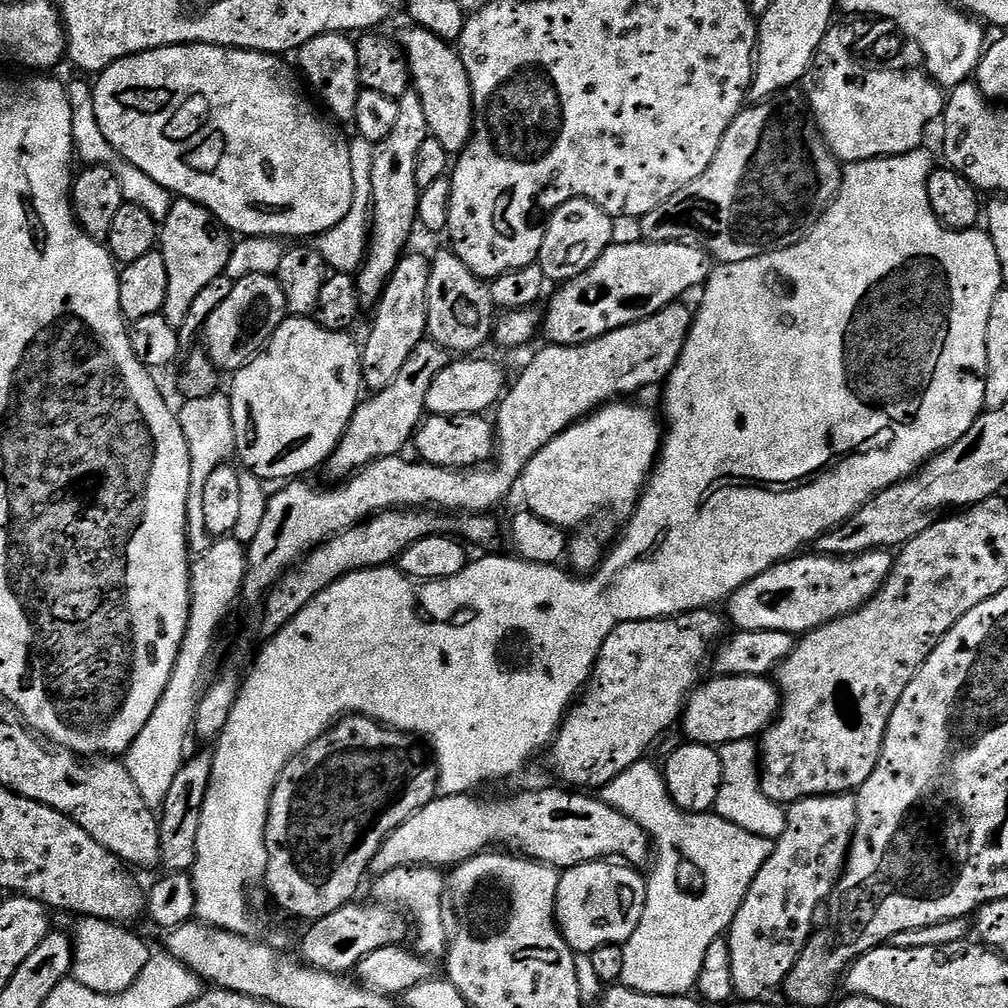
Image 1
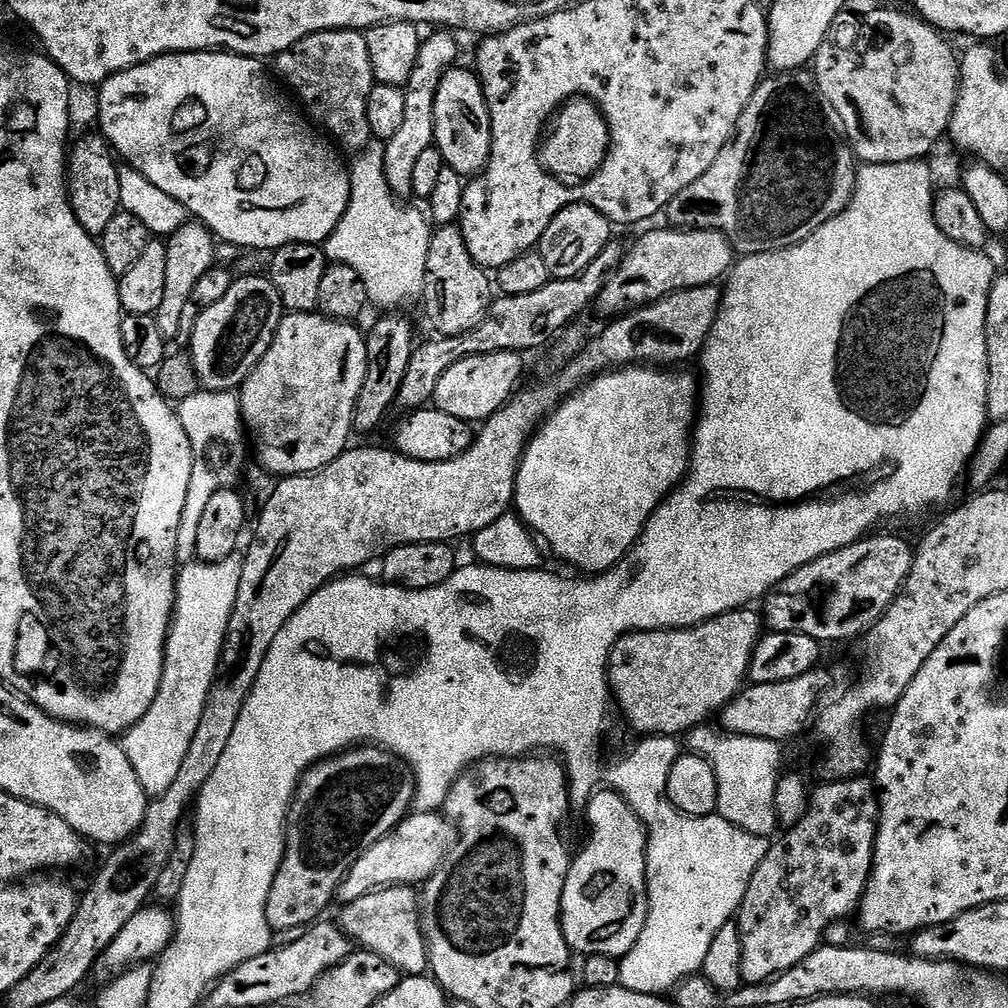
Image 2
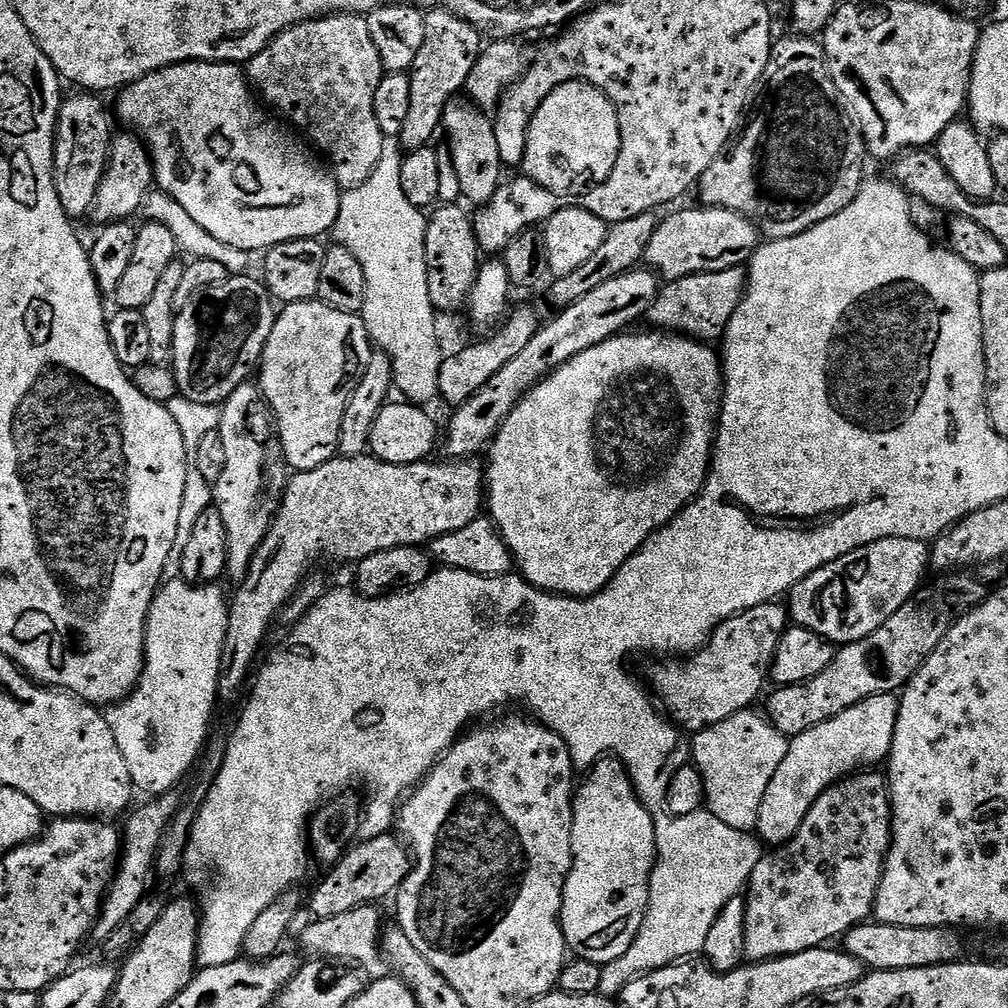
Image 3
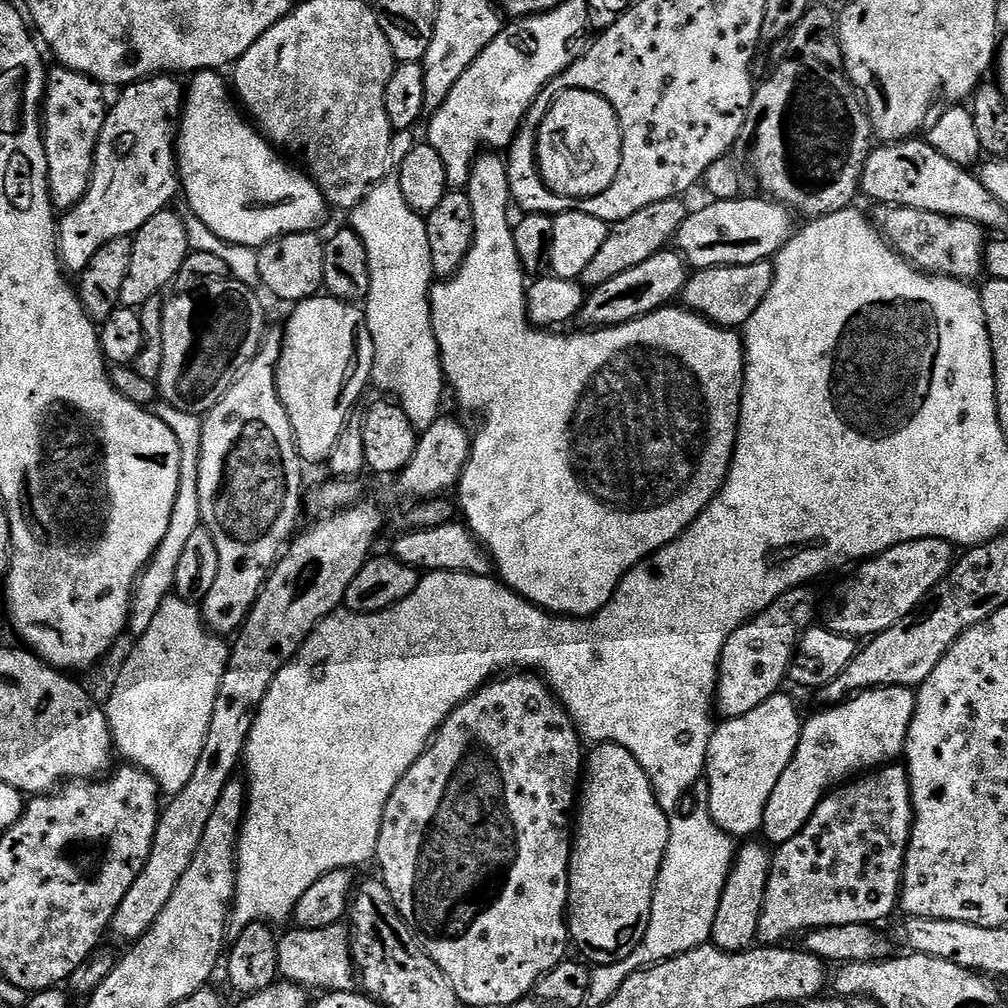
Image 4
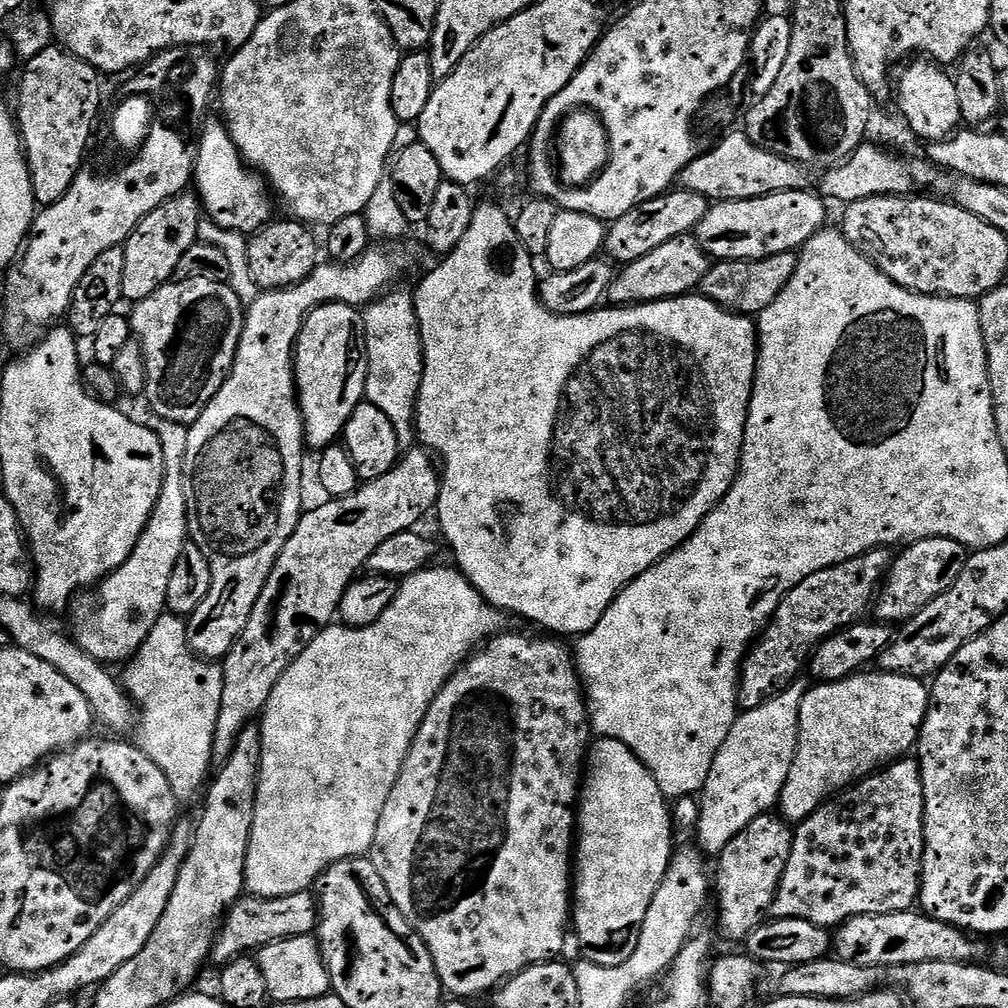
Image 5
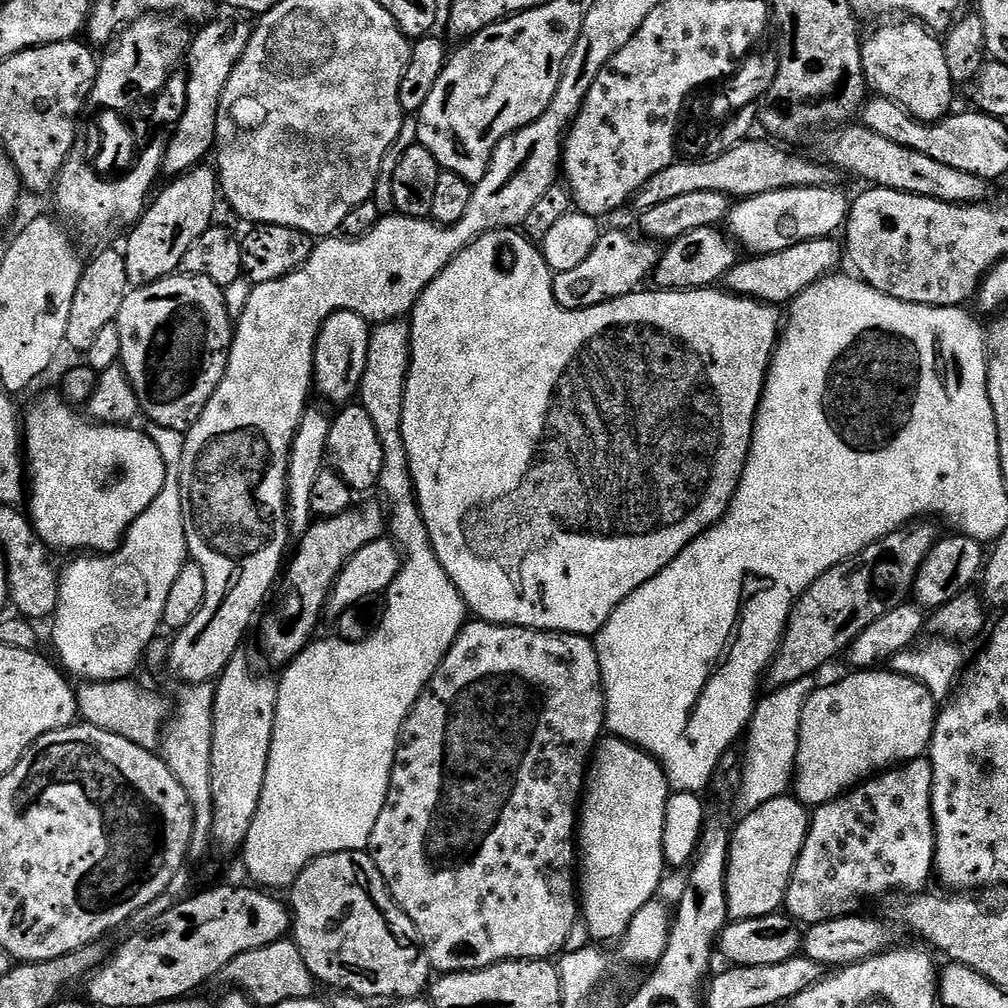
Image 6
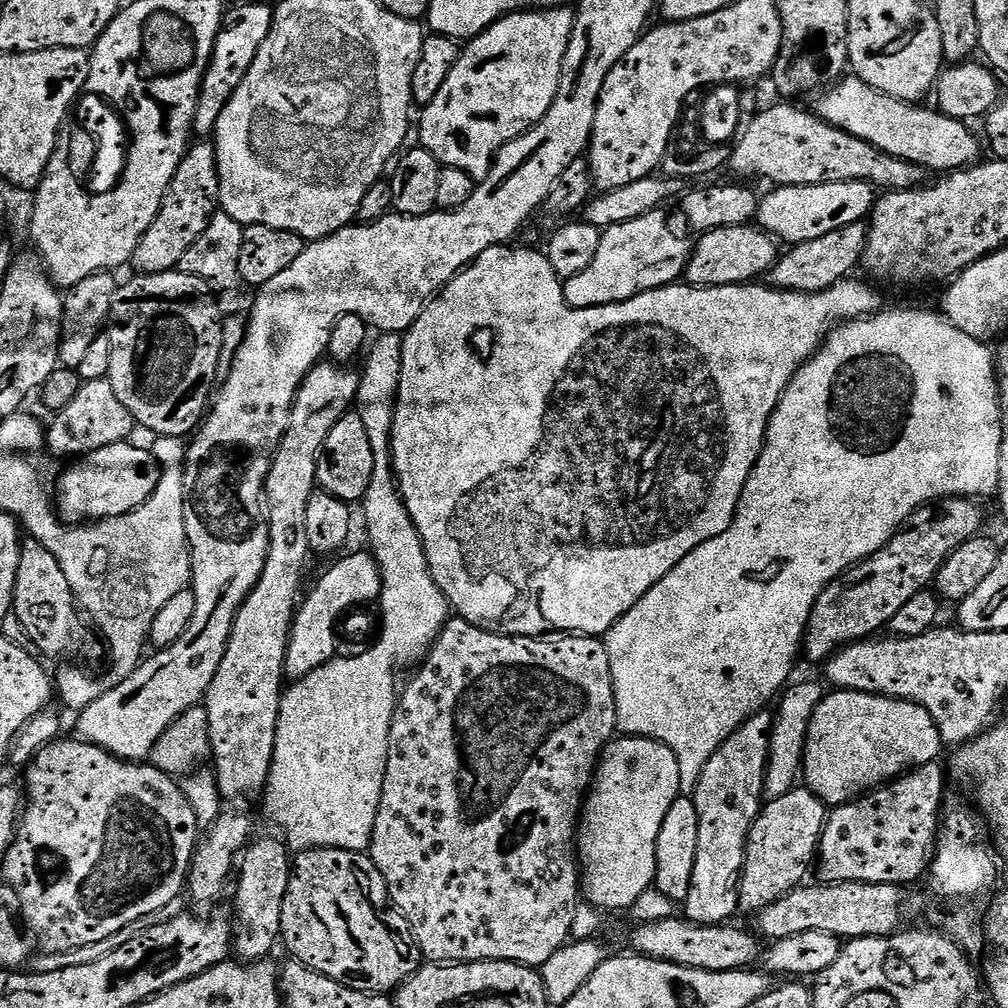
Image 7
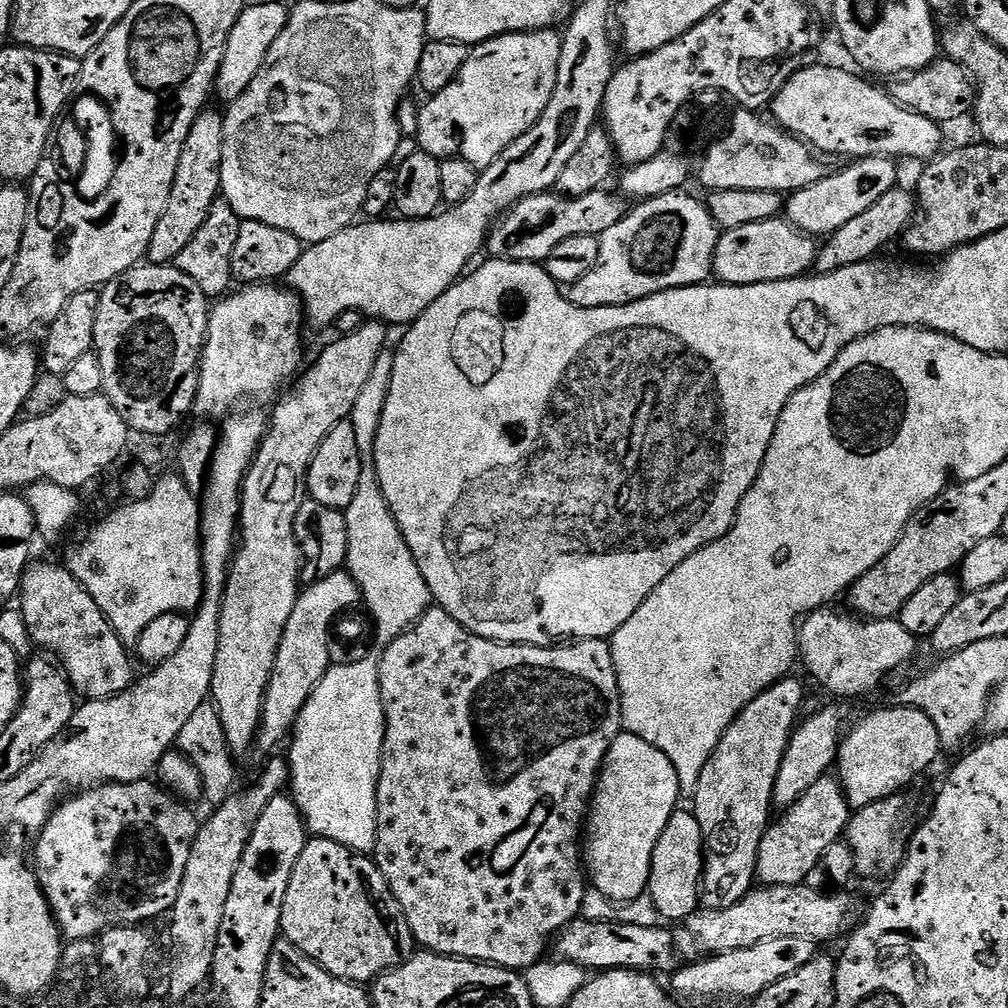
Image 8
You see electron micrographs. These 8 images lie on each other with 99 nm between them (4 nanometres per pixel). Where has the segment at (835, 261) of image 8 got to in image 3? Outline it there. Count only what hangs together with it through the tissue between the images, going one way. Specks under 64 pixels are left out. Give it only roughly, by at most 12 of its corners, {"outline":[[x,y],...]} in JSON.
{"outline":[[743,267],[669,280],[647,323],[719,341],[747,287]]}

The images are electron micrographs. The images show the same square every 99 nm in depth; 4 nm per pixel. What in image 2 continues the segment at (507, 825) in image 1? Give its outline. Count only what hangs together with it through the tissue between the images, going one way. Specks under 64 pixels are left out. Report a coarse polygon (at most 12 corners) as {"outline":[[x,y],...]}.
{"outline":[[413,811],[373,839],[336,887],[341,905],[423,885],[446,851],[445,821]]}

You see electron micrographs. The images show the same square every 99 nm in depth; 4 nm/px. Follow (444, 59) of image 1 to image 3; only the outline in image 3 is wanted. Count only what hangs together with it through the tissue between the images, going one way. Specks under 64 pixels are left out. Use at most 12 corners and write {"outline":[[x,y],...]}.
{"outline":[[467,98],[444,111],[442,136],[461,197],[488,204],[502,183],[493,117]]}

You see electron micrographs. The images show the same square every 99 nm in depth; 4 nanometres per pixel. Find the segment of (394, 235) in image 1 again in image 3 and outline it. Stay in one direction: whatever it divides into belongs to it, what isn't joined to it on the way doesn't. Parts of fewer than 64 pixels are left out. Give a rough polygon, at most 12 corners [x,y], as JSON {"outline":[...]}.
{"outline":[[424,17],[410,72],[405,153],[433,143],[482,51],[470,22]]}

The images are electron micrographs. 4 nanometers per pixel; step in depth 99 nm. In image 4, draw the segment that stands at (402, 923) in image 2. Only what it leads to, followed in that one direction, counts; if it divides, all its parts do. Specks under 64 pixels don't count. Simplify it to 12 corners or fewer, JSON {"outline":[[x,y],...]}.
{"outline":[[293,927],[279,937],[287,983],[328,992],[357,987],[350,932]]}

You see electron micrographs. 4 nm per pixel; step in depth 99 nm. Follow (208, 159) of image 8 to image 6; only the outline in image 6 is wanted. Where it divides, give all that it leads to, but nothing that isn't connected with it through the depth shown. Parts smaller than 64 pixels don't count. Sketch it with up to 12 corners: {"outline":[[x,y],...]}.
{"outline":[[215,167],[155,193],[122,245],[141,288],[181,271],[213,227]]}

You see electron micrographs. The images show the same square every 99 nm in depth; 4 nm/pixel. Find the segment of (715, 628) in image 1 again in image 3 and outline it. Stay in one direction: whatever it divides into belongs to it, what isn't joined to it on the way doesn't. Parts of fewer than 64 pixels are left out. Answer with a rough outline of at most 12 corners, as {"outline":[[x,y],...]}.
{"outline":[[780,602],[721,620],[653,666],[685,733],[749,711],[789,627]]}

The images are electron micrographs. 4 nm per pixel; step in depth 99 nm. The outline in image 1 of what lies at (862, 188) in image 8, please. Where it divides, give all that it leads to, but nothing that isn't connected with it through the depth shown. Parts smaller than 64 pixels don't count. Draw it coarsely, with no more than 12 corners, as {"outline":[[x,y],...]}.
{"outline":[[678,242],[608,245],[542,312],[548,344],[642,322],[708,280]]}

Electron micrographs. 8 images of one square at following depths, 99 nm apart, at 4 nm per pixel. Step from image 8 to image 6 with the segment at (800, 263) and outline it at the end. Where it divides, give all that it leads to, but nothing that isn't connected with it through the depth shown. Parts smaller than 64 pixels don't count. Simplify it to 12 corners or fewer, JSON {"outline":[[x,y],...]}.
{"outline":[[719,227],[690,230],[656,263],[655,287],[719,285],[738,259]]}

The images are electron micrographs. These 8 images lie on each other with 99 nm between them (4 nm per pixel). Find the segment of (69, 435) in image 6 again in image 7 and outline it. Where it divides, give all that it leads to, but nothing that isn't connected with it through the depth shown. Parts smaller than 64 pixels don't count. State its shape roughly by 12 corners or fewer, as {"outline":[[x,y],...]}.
{"outline":[[102,446],[61,474],[64,523],[142,506],[160,481],[147,447]]}

